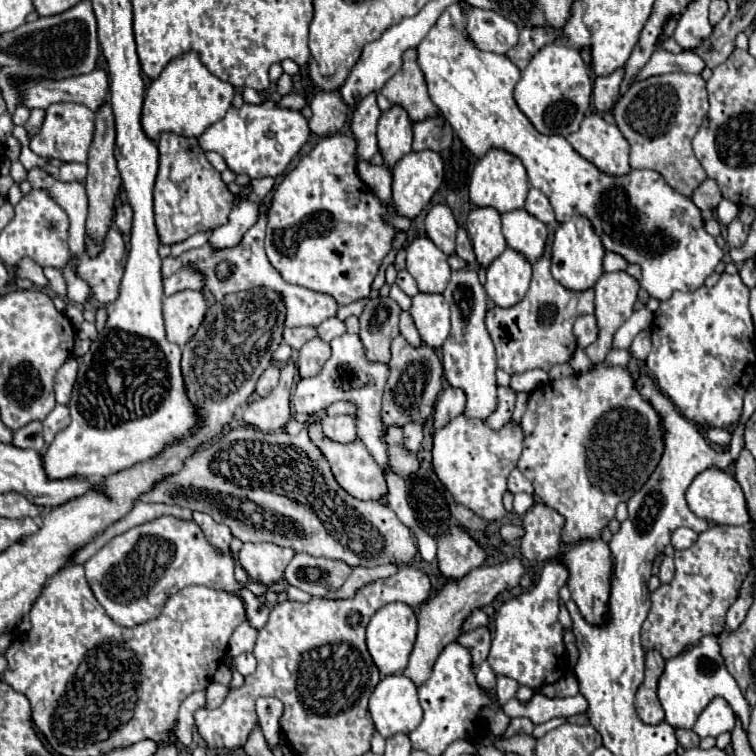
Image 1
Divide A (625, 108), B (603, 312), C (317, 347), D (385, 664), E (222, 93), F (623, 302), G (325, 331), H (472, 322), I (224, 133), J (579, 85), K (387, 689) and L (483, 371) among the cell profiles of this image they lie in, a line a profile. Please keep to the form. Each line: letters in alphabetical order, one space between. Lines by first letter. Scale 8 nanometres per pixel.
A
B F
C
D
E
G
H L
I
J
K

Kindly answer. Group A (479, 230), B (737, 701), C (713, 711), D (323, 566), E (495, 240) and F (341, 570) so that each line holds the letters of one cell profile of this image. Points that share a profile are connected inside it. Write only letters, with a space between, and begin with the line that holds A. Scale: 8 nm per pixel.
A E
B
C
D F

